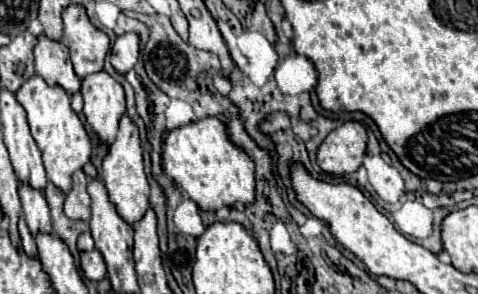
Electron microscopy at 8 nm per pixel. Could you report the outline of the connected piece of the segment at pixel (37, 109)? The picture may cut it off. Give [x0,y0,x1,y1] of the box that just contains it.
[17,76,91,192]

